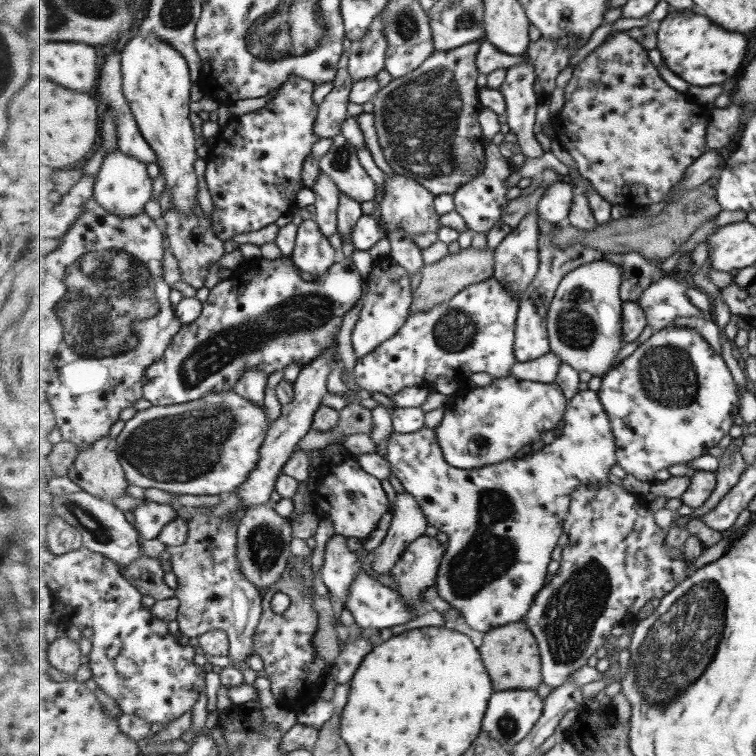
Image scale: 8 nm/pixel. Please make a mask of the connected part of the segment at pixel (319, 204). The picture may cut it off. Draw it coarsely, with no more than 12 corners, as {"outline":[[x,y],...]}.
{"outline":[[322,173],[312,188],[316,222],[325,236],[338,234],[341,190]]}

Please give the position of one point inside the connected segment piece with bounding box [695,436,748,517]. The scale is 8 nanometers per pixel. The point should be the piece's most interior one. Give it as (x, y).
(732, 465)

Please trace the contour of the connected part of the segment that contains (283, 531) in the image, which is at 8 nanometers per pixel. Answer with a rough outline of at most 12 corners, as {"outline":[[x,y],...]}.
{"outline":[[250,506],[238,524],[240,566],[258,588],[286,571],[292,517]]}

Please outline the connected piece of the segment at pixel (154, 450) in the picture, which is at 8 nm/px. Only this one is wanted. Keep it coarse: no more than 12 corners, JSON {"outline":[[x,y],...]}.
{"outline":[[234,389],[137,411],[131,485],[232,494],[271,424]]}

